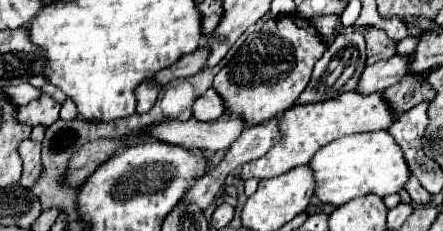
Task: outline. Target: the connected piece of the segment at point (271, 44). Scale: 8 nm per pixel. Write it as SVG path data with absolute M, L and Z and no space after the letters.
M300 16L268 18L266 24L252 32L238 52L214 78L214 90L224 98L230 112L242 114L248 124L266 122L288 110L308 86L312 68L324 54L326 44L310 20Z

